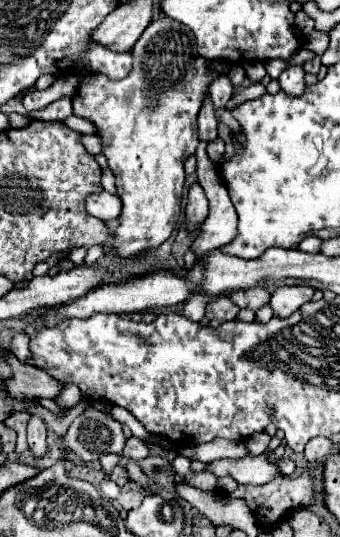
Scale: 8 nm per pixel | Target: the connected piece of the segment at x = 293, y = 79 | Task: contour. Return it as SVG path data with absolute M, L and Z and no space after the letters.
M290 65L284 72L282 76L278 78L282 90L286 94L292 94L292 96L300 96L304 92L304 68L298 65Z

